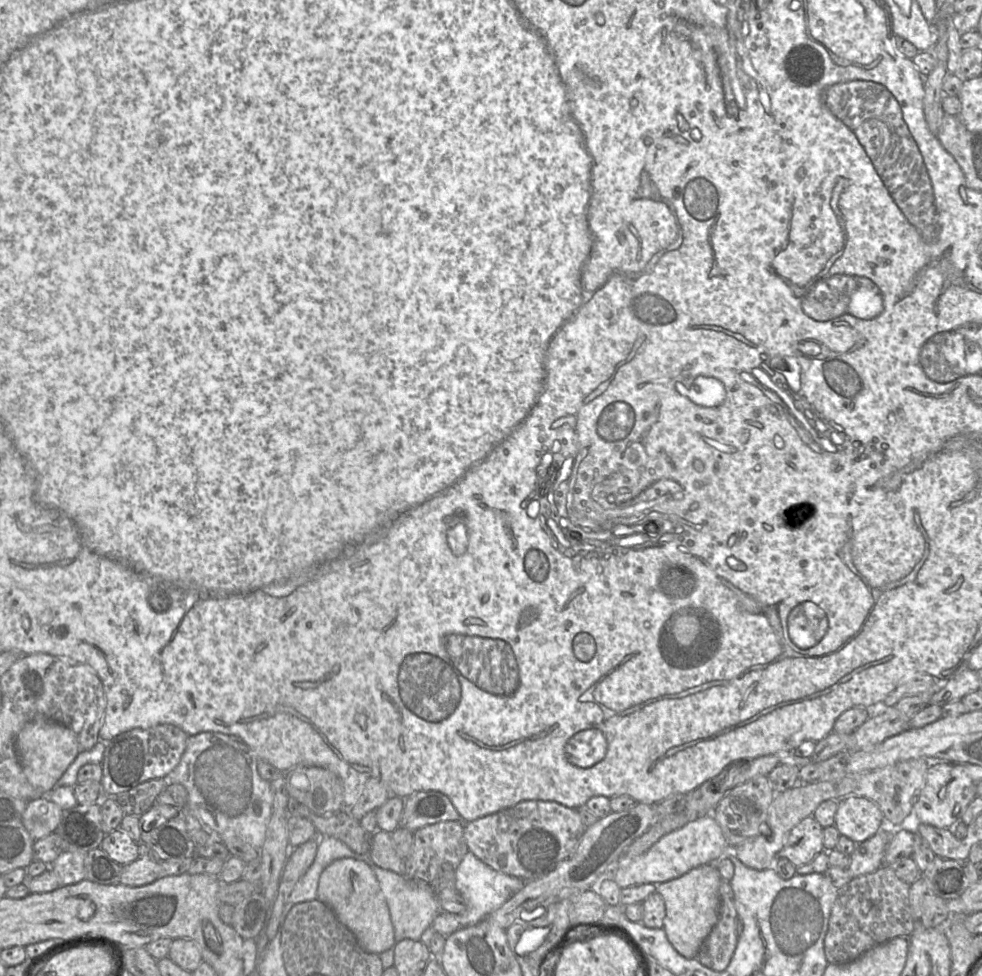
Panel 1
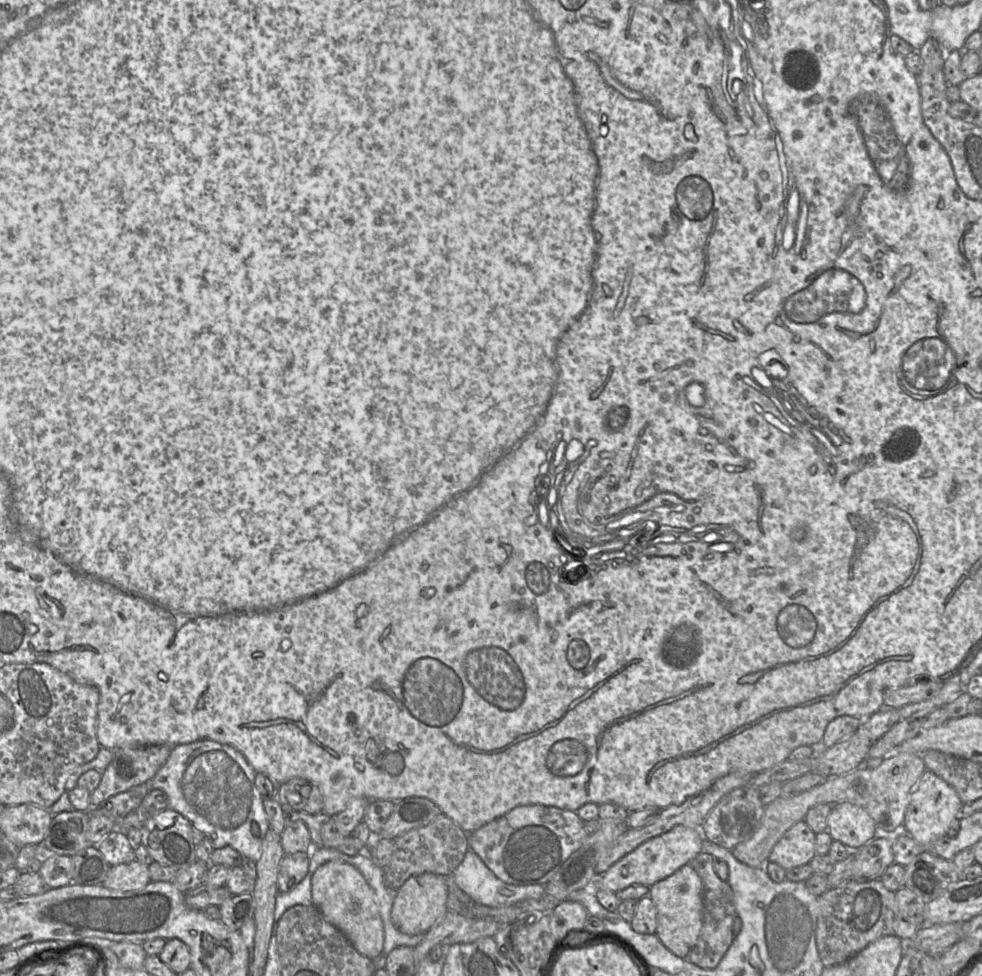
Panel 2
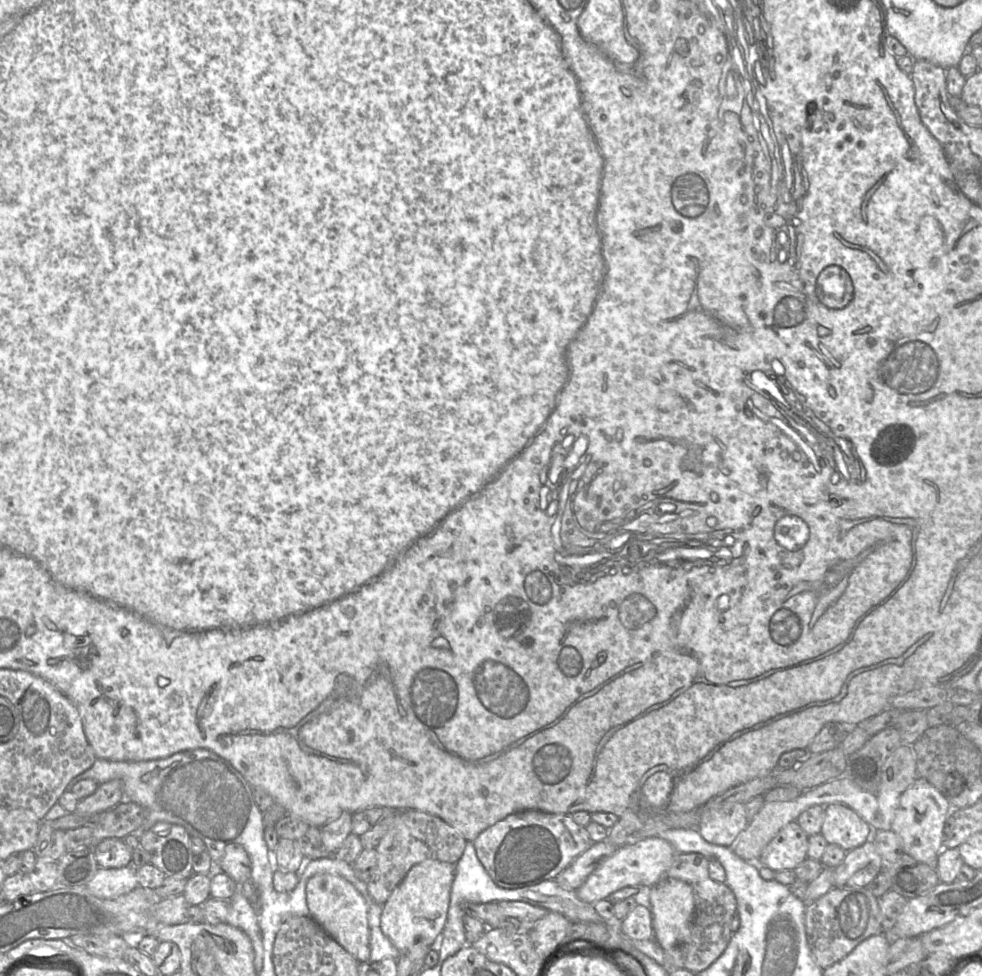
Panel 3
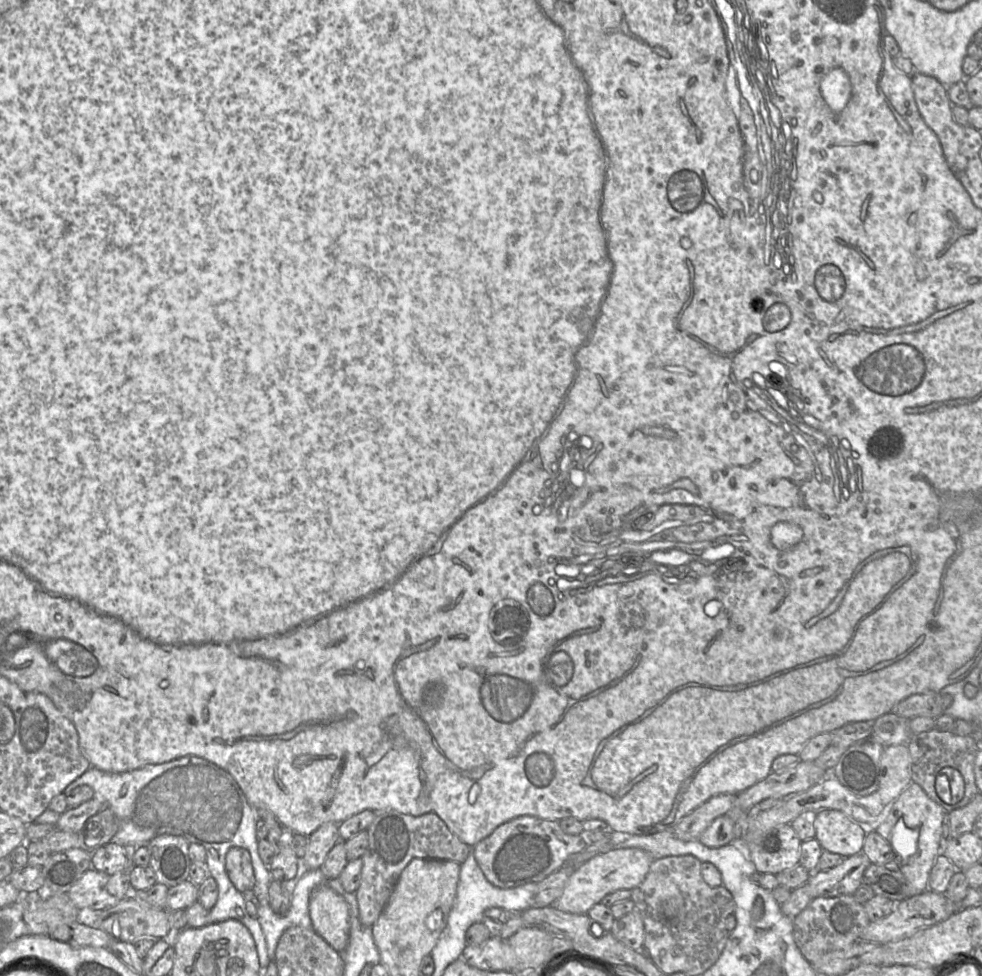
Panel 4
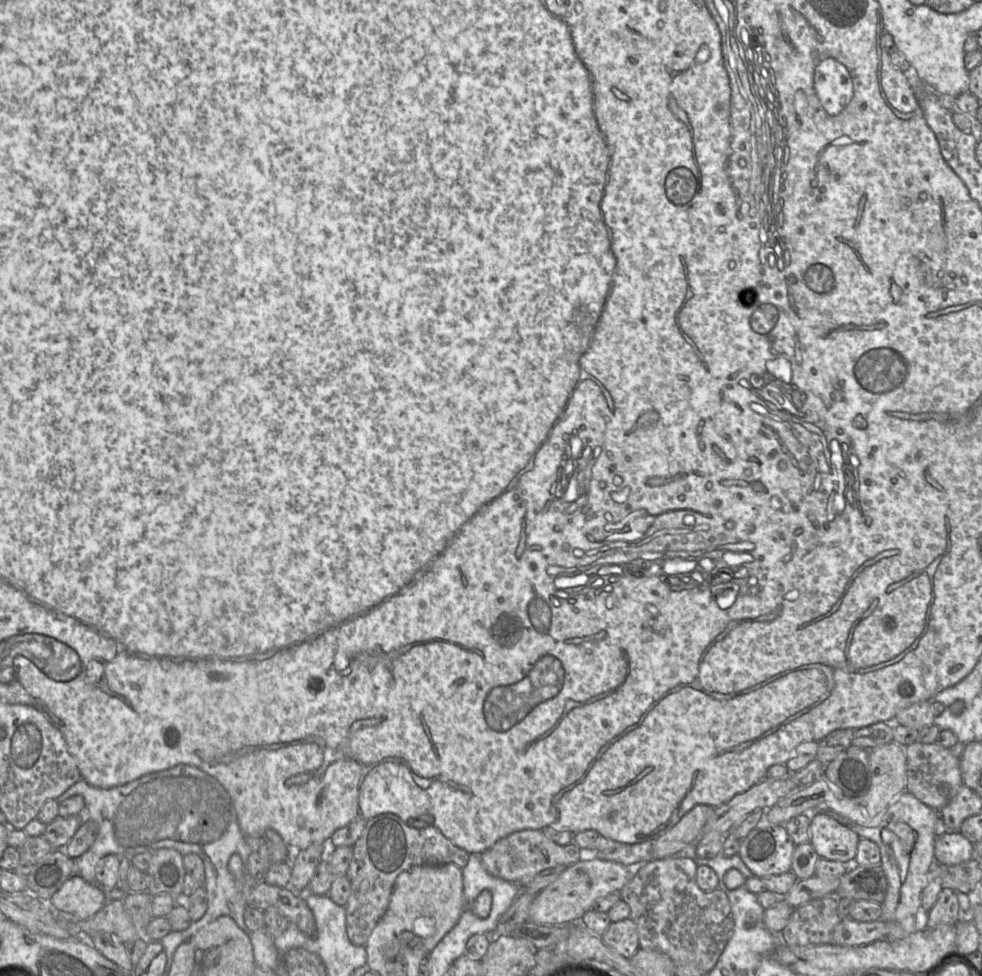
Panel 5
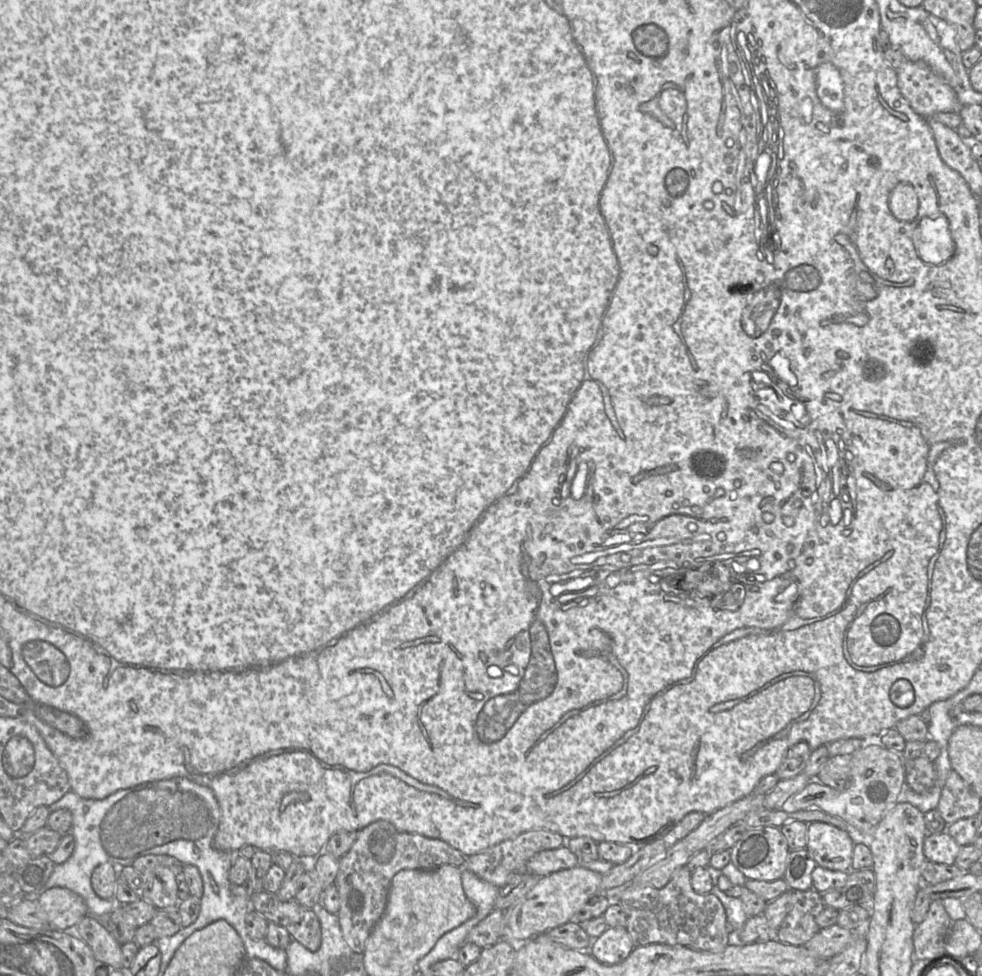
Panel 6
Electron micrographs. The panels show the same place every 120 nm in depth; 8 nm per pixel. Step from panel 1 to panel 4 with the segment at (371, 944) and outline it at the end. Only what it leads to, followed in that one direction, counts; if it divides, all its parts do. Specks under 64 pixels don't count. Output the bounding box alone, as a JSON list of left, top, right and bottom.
[309,883,350,951]

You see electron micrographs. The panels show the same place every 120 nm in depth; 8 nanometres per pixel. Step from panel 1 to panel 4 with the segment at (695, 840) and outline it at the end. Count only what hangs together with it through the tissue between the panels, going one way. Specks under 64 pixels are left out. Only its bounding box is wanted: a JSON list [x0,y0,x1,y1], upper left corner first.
[551,847,653,914]

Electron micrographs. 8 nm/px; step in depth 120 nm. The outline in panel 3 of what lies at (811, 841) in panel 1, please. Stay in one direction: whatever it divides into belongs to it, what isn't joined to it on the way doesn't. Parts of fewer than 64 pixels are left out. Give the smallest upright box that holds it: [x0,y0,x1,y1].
[757,821,809,872]

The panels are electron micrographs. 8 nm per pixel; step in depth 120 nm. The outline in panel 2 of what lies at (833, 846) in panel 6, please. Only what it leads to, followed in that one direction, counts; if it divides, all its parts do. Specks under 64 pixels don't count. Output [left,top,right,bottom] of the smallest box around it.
[826,802,875,850]

